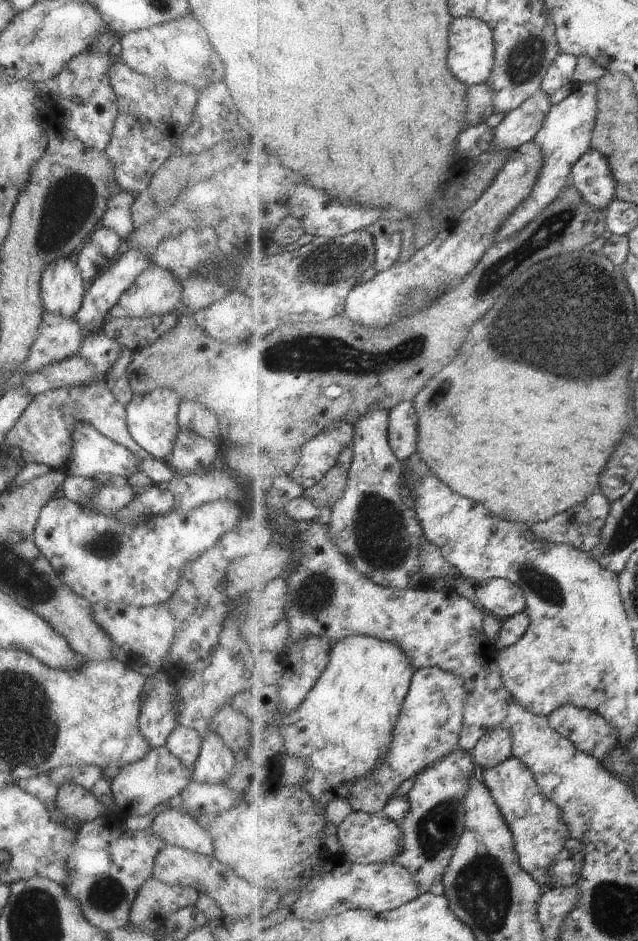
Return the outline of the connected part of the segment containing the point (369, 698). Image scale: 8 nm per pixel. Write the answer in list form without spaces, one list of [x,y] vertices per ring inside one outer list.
[[[365,635],[350,636],[338,641],[333,644],[330,655],[329,664],[319,677],[317,684],[309,691],[307,698],[295,710],[282,713],[280,709],[280,690],[277,686],[277,682],[272,677],[270,681],[263,686],[256,684],[254,687],[249,687],[247,690],[234,694],[229,700],[229,707],[243,713],[243,716],[246,716],[247,720],[250,720],[250,722],[254,722],[256,725],[265,723],[267,727],[276,727],[278,729],[278,732],[285,741],[287,749],[286,754],[289,757],[303,761],[308,766],[308,771],[305,773],[306,777],[300,782],[300,787],[305,789],[316,803],[325,806],[329,804],[329,802],[333,802],[333,800],[339,800],[339,798],[346,798],[349,800],[349,798],[353,797],[350,787],[359,780],[369,777],[374,771],[380,769],[390,752],[390,747],[394,744],[394,731],[398,724],[399,715],[406,702],[407,694],[409,694],[413,675],[419,670],[410,664],[408,656],[397,645]]]

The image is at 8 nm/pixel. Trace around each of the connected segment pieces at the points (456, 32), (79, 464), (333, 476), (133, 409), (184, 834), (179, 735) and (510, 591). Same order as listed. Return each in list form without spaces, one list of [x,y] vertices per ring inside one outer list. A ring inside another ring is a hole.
[[[455,17],[451,26],[451,72],[469,86],[485,84],[494,71],[496,42],[494,30],[479,17]]]
[[[78,423],[70,434],[70,439],[72,440],[72,451],[64,465],[66,470],[63,471],[67,475],[89,478],[99,473],[122,476],[127,479],[138,470],[140,461],[138,456],[133,455],[130,450],[119,443],[103,436],[87,423]]]
[[[350,447],[343,448],[337,460],[337,466],[331,468],[325,478],[302,494],[306,499],[312,500],[322,508],[329,508],[343,498],[348,487],[348,472],[352,467],[352,450]]]
[[[156,388],[144,395],[133,395],[124,406],[125,422],[131,438],[153,459],[166,460],[173,448],[176,430],[176,412],[181,398],[175,391]]]
[[[168,808],[152,819],[149,830],[159,835],[166,845],[181,847],[200,855],[212,855],[212,838],[195,822],[193,816]]]
[[[177,725],[168,735],[164,747],[191,772],[200,751],[203,736],[195,729]]]
[[[497,577],[475,586],[479,606],[497,614],[512,617],[526,610],[527,599],[523,589],[509,579]]]

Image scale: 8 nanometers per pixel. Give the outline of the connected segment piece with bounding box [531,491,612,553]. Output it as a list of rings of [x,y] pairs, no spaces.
[[[599,491],[578,507],[571,507],[569,511],[559,513],[551,520],[532,525],[532,535],[546,543],[573,545],[575,548],[592,553],[602,541],[602,530],[606,526],[611,507],[612,501]]]

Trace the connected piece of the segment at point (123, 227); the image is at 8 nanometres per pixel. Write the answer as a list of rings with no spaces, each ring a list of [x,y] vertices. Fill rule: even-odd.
[[[117,190],[113,196],[109,196],[106,202],[105,212],[101,224],[118,234],[123,240],[134,229],[130,217],[130,206],[137,194]]]

